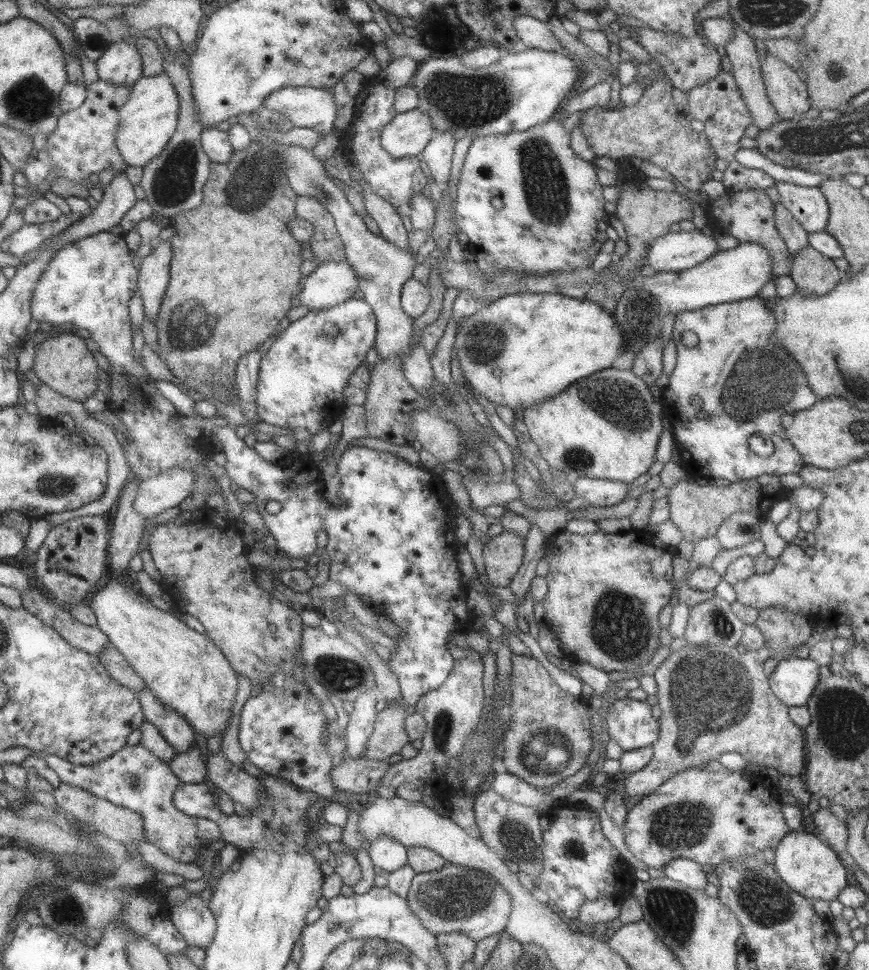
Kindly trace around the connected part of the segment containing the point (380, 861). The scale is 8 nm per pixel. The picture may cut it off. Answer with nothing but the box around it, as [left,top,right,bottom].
[367,836,406,874]

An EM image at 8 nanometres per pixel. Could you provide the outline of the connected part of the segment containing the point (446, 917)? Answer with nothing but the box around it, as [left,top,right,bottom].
[406,863,511,941]

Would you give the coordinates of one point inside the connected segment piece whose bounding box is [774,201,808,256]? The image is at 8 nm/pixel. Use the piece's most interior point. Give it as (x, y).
(795, 238)

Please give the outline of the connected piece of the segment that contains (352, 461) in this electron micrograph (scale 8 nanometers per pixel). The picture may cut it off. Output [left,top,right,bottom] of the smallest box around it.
[215,425,476,705]

